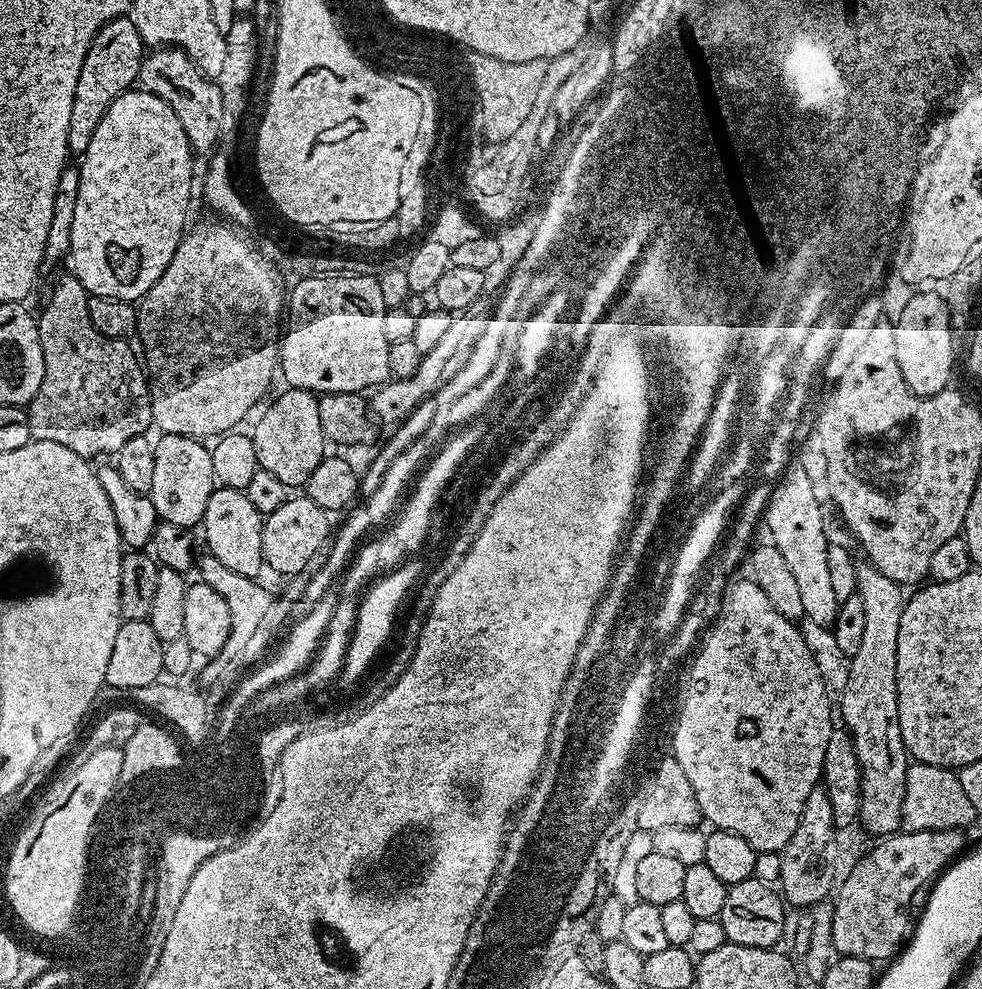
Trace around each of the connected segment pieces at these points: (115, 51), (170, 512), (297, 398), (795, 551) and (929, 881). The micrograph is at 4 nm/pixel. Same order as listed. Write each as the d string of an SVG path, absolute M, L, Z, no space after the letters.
M127 15L103 24L98 30L82 62L82 74L78 74L78 90L74 90L74 110L70 110L68 150L73 157L83 157L106 110L110 110L114 101L139 81L145 55L146 45L142 34L138 34L134 22Z
M183 431L180 432L168 432L161 440L155 441L154 486L150 486L147 495L154 502L156 515L163 523L192 530L195 529L195 524L197 527L203 521L206 514L206 502L210 502L210 494L218 485L214 474L214 458L211 447L203 439L189 436Z
M285 387L284 393L265 410L260 421L250 428L250 435L254 442L254 454L258 454L258 462L262 470L270 470L274 478L286 482L290 490L300 490L307 485L314 470L324 461L326 455L326 441L322 430L322 418L318 416L318 396L315 392L307 392L304 388Z
M798 464L791 465L784 472L782 482L784 484L771 489L763 523L766 528L768 524L768 532L772 535L771 543L780 551L782 558L786 558L786 564L794 573L806 620L828 630L836 621L838 601L834 598L829 566L826 563L830 537L824 533L824 512L820 509L822 500L812 489L810 480L804 476L803 468Z
M954 829L900 830L877 839L835 893L831 947L840 956L891 961L909 939L918 905L941 871L961 855L964 835Z

